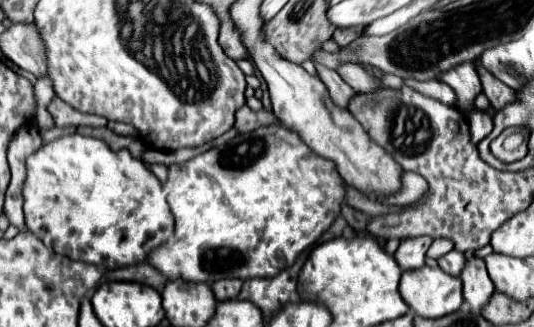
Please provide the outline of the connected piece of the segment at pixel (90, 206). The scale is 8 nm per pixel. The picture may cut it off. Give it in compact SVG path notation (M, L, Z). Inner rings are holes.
M73 133L73 135L63 135L59 139L53 139L49 143L43 143L35 153L31 153L27 157L27 179L23 183L23 211L25 211L25 225L27 229L39 237L47 247L51 247L55 253L59 255L65 255L69 259L75 259L75 261L87 261L91 265L103 265L105 269L119 269L119 267L125 267L129 263L139 263L139 261L145 261L147 259L147 253L151 249L155 249L157 245L161 243L167 243L169 237L173 235L173 215L169 211L169 205L167 205L167 199L163 195L163 189L161 189L161 183L159 179L149 171L149 167L143 165L141 159L133 157L127 149L119 149L119 151L113 151L105 141L101 139L95 139L95 137L87 137L87 135L79 135L79 133Z

